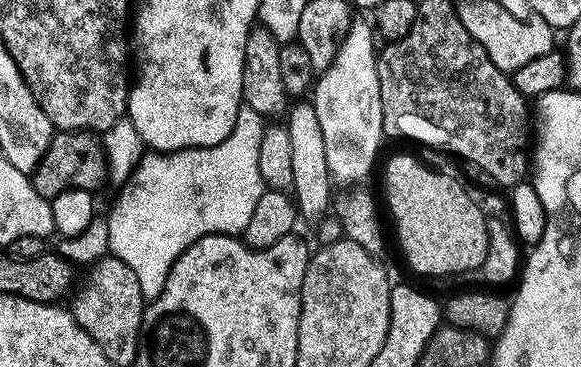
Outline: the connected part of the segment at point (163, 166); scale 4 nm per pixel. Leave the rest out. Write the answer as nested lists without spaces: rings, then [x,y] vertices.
[[[241,106],[238,109],[236,117],[236,125],[232,129],[232,133],[228,133],[228,137],[224,137],[224,141],[220,141],[211,147],[186,147],[182,151],[168,151],[165,153],[146,153],[139,160],[137,167],[131,172],[129,179],[121,184],[118,200],[114,203],[114,208],[108,213],[108,241],[110,242],[109,254],[113,258],[124,261],[124,265],[128,265],[128,269],[132,269],[132,273],[136,273],[136,281],[140,281],[140,293],[143,300],[149,301],[156,298],[164,289],[164,281],[168,277],[168,273],[172,269],[172,265],[180,257],[180,253],[184,248],[190,247],[200,237],[205,235],[238,235],[245,232],[248,225],[248,217],[252,217],[252,212],[256,209],[256,201],[260,201],[264,184],[260,177],[260,169],[258,168],[258,153],[260,149],[260,141],[264,130],[263,116],[257,115],[253,109],[248,106]]]

